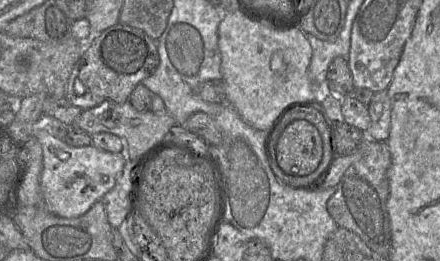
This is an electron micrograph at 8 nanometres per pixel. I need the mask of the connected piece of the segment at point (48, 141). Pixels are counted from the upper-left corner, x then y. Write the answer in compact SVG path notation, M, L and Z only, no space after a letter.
M43 115L33 125L33 136L42 146L43 168L40 188L47 210L62 218L74 218L110 191L126 161L125 152L111 153L93 145L72 147L50 134L44 126Z

